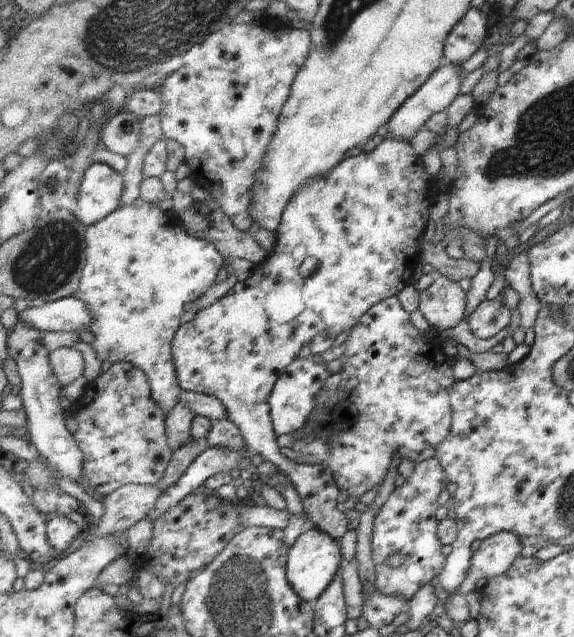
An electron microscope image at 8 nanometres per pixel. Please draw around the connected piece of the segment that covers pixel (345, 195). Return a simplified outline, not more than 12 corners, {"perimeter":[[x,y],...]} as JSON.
{"perimeter":[[403,139],[283,212],[268,258],[183,324],[185,391],[218,397],[338,542],[328,466],[276,442],[276,381],[420,269],[430,192]]}

